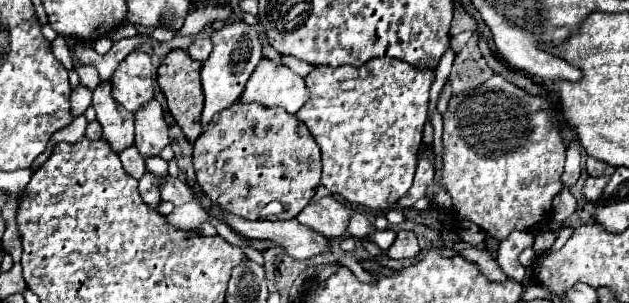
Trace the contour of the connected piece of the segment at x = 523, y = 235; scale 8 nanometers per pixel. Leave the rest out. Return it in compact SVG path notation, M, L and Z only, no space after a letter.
M511 232L507 238L503 238L499 242L499 256L497 262L503 268L503 272L517 280L523 282L525 280L525 268L519 264L519 254L521 250L533 246L533 236L529 232Z

